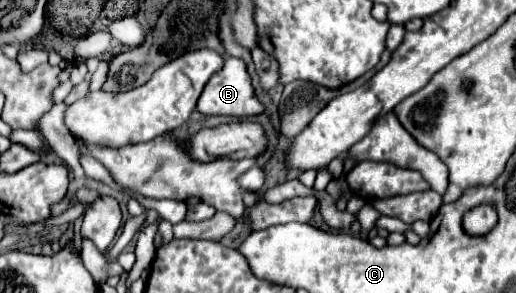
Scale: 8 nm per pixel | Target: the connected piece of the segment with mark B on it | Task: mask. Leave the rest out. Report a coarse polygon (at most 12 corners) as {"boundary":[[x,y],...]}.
{"boundary":[[228,57],[206,83],[202,115],[252,117],[264,111],[240,59]]}

